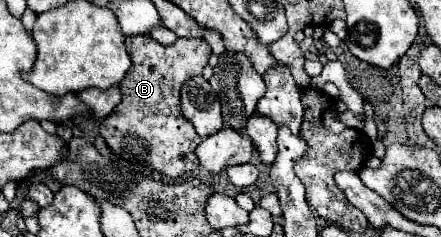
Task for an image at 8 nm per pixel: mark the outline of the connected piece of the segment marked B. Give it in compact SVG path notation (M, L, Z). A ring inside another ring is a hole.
M126 37L126 49L132 59L132 67L126 77L120 81L122 101L116 109L100 123L100 135L104 137L108 149L126 161L146 163L148 169L158 171L170 179L178 179L186 173L198 169L196 147L202 141L194 131L192 123L184 119L180 111L180 87L186 79L194 75L202 75L202 69L208 63L208 43L204 39L176 39L172 45L160 45L152 37Z

